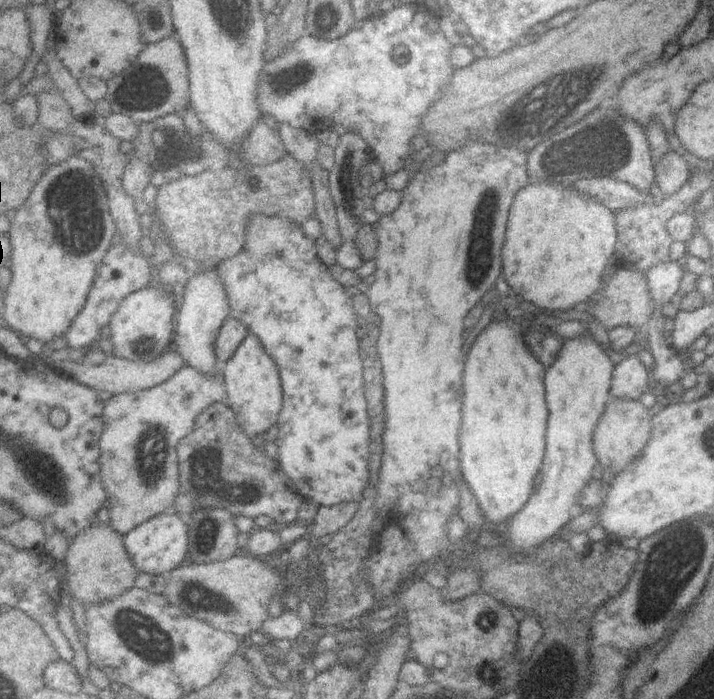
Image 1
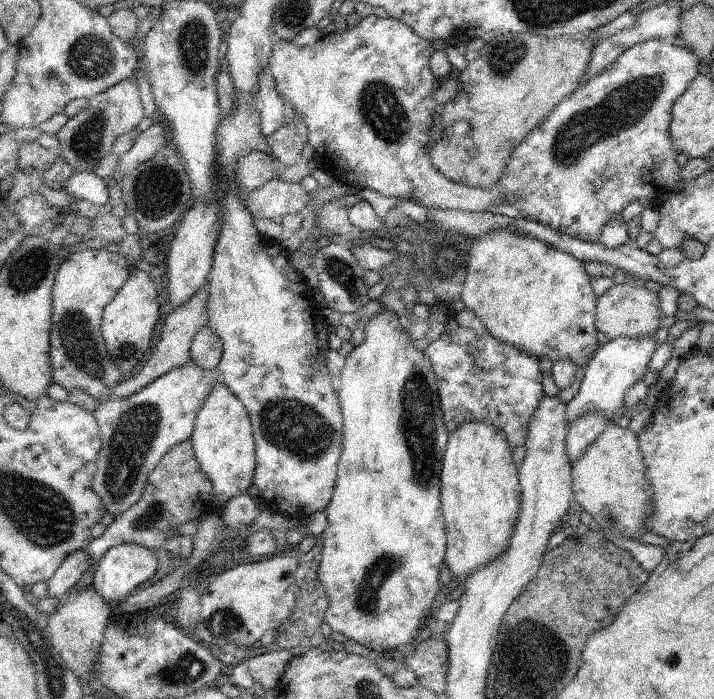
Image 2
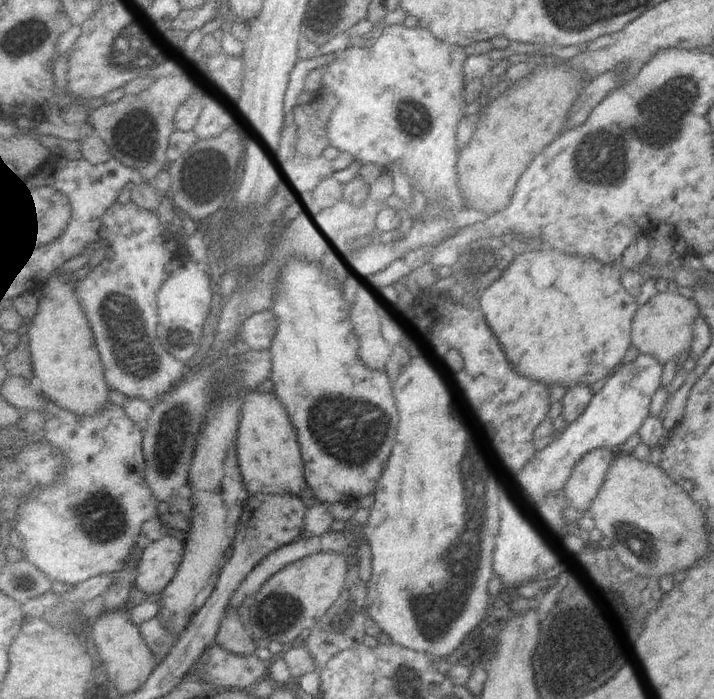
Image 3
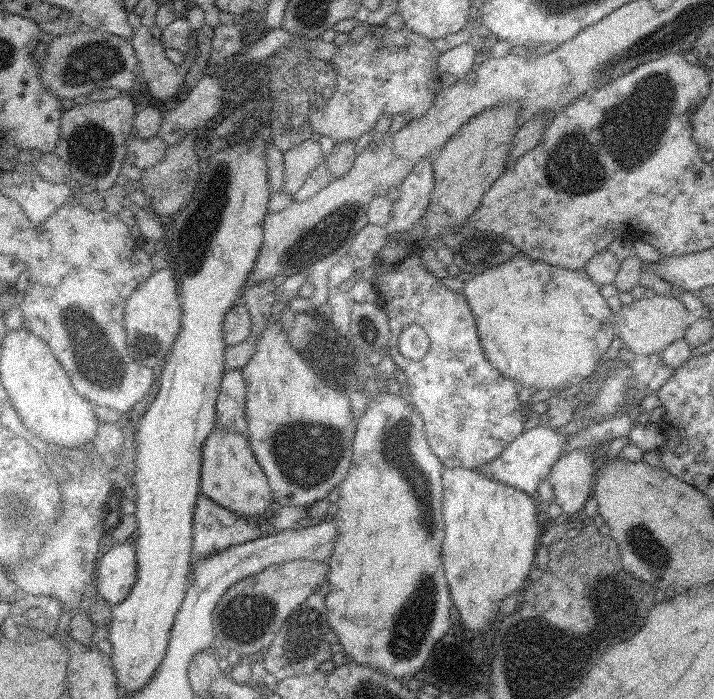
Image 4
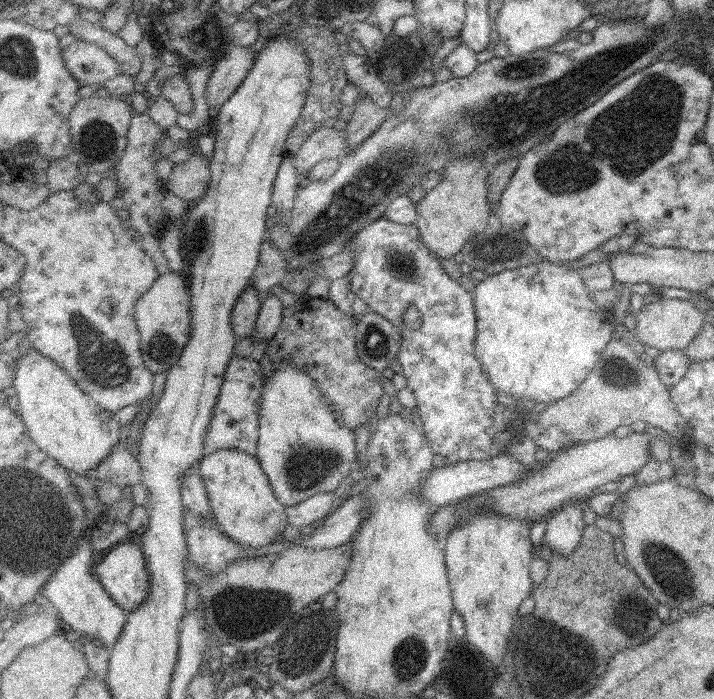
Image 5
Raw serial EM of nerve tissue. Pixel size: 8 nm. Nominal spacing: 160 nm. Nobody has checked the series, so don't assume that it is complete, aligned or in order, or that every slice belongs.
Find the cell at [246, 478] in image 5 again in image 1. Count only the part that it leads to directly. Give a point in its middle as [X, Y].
[253, 380]

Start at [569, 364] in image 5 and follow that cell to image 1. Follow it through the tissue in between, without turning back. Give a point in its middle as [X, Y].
[560, 244]

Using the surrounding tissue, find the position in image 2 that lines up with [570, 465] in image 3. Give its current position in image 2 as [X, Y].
[559, 449]

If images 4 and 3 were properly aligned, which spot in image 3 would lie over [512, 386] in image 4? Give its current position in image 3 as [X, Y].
[525, 400]

